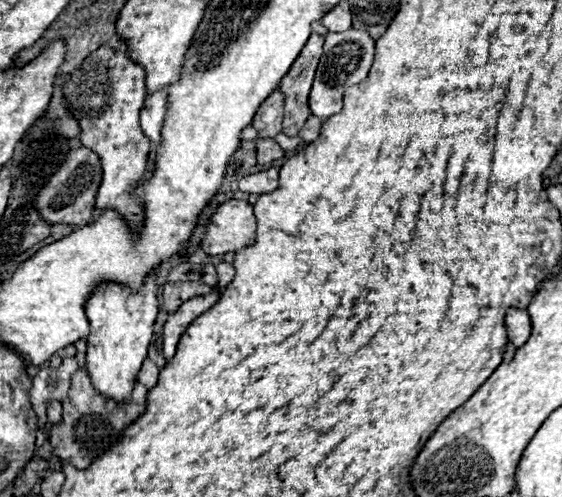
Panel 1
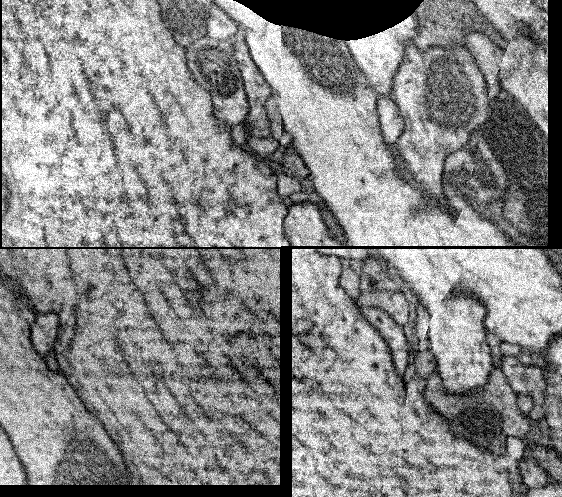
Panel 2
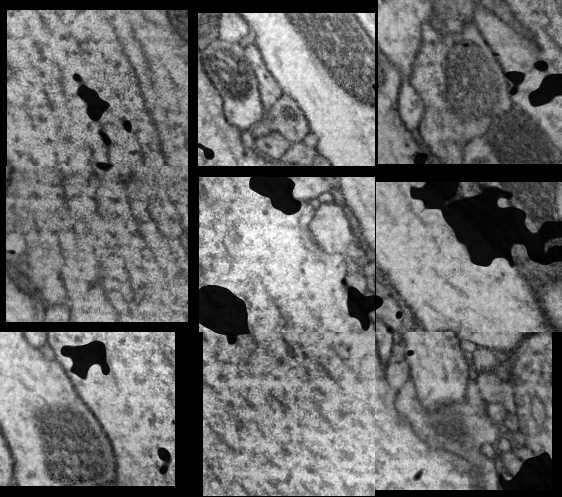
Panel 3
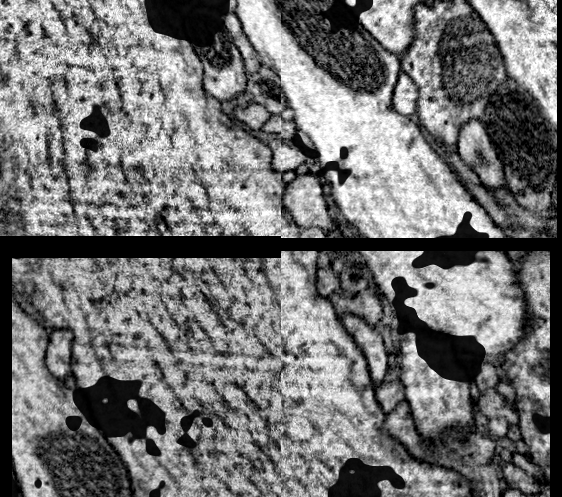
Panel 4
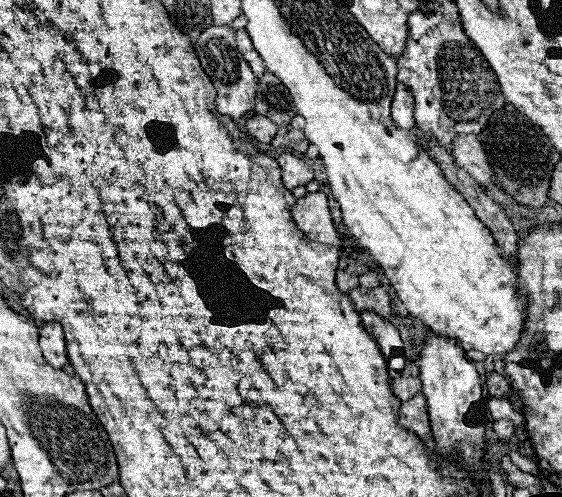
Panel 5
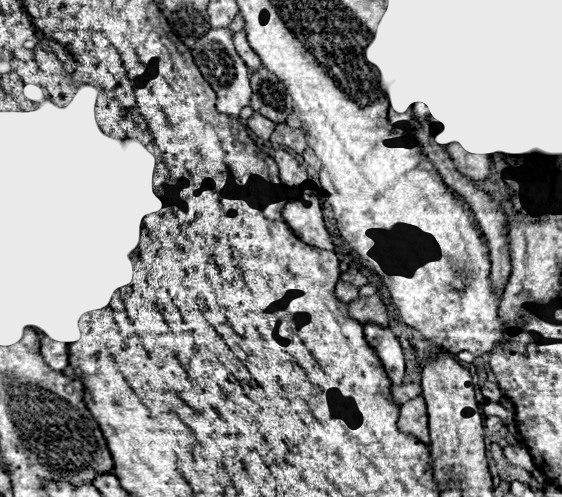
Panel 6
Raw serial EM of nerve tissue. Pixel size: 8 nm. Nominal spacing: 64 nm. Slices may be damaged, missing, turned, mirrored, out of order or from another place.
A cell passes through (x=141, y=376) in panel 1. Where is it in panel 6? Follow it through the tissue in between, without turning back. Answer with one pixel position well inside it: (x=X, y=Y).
(x=403, y=393)

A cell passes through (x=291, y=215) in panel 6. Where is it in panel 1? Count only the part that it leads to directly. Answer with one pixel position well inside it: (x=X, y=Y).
(x=233, y=227)

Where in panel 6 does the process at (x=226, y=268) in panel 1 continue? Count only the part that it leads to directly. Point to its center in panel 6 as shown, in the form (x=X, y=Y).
(x=345, y=293)

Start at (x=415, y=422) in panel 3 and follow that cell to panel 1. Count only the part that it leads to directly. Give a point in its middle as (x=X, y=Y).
(x=87, y=419)

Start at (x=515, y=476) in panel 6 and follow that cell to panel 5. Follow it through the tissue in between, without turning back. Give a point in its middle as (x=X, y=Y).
(x=516, y=477)

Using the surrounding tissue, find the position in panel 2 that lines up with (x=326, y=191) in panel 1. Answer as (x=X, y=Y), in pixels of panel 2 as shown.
(x=227, y=194)

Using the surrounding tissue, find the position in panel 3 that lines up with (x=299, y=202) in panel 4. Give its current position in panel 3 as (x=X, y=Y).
(x=323, y=229)

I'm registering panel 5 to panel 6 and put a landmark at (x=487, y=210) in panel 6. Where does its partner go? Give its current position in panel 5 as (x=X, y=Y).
(x=485, y=207)

